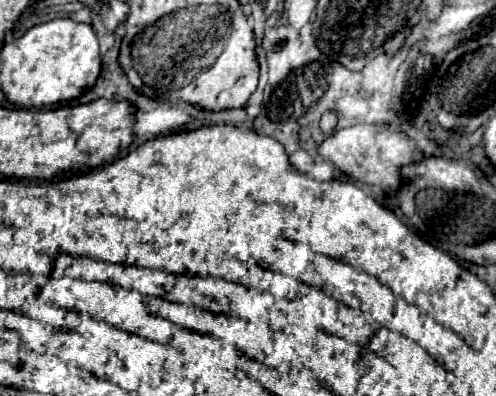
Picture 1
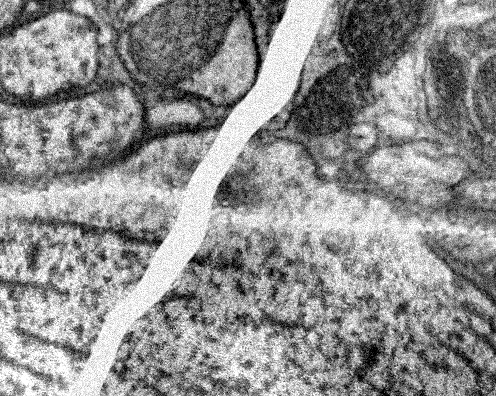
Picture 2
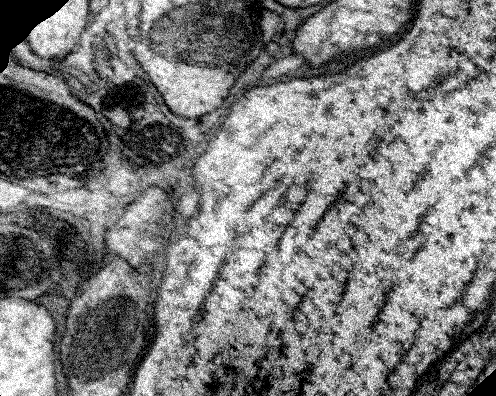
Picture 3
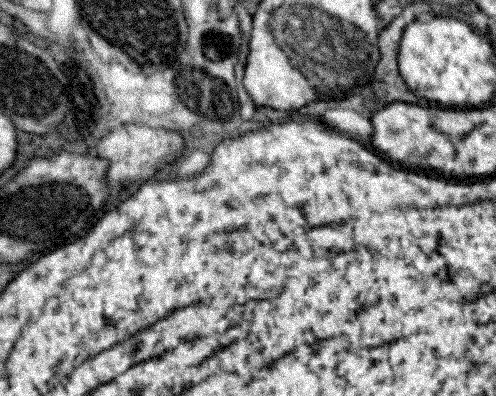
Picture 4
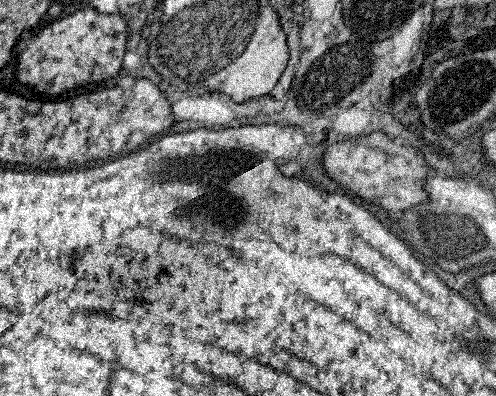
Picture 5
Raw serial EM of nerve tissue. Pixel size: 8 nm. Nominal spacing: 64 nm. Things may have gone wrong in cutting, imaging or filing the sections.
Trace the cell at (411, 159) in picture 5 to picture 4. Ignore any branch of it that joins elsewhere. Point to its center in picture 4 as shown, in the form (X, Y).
(138, 152)

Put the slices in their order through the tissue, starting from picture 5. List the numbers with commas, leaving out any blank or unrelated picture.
5, 2, 1, 4, 3

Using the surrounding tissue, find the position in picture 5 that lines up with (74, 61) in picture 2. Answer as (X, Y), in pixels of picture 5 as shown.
(95, 59)

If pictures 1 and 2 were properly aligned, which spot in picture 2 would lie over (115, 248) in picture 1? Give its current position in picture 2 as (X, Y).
(93, 240)

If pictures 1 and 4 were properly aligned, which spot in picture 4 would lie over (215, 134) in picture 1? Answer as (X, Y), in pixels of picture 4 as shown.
(280, 134)

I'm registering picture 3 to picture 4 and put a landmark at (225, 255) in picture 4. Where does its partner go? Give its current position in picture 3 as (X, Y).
(269, 256)

